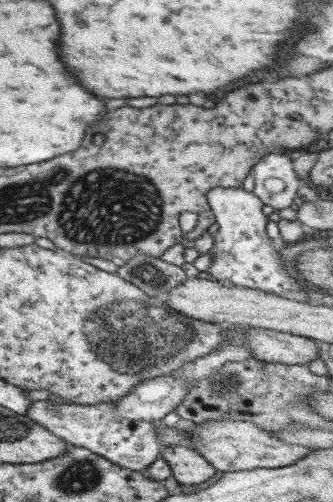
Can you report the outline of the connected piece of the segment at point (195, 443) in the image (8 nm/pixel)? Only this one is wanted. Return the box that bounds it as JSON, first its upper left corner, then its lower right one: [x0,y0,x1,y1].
[181,420,315,473]

